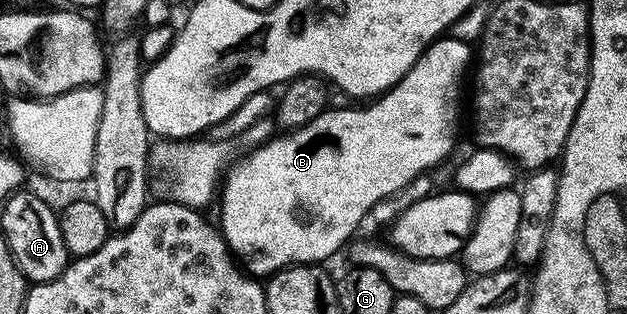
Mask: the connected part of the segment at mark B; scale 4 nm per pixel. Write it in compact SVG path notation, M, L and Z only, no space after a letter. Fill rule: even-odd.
M438 37L426 47L412 69L389 92L364 105L353 105L357 107L341 107L338 111L326 109L322 115L315 117L307 125L290 130L288 133L281 133L281 136L278 134L268 142L250 150L244 157L237 159L235 165L228 168L227 178L223 183L225 192L222 190L219 195L219 203L221 201L219 230L224 235L225 242L229 244L230 252L240 260L244 270L254 277L268 277L281 270L282 267L320 264L325 261L321 259L331 258L341 246L342 250L358 234L357 226L363 221L366 222L368 213L376 202L383 201L389 195L394 195L396 191L401 191L420 175L432 172L434 170L432 167L439 166L444 159L448 160L459 143L457 141L457 102L461 99L461 82L464 79L466 82L470 67L470 44L452 37Z

